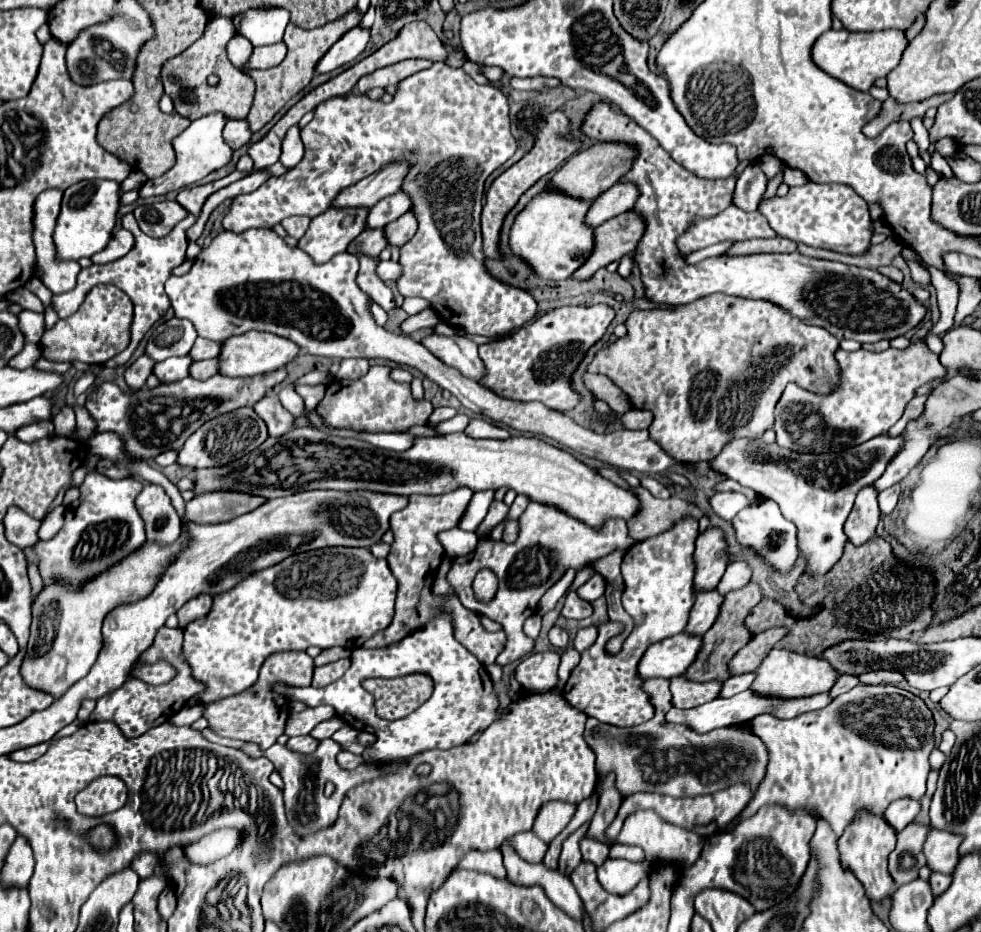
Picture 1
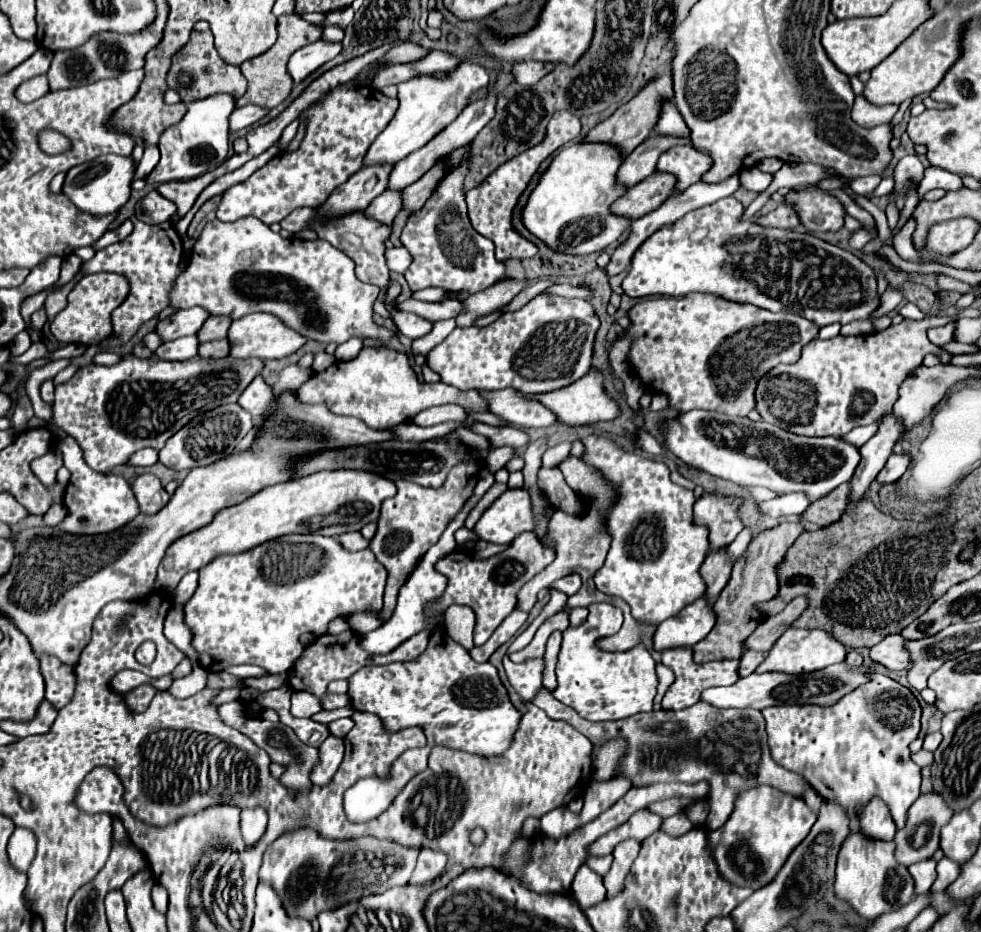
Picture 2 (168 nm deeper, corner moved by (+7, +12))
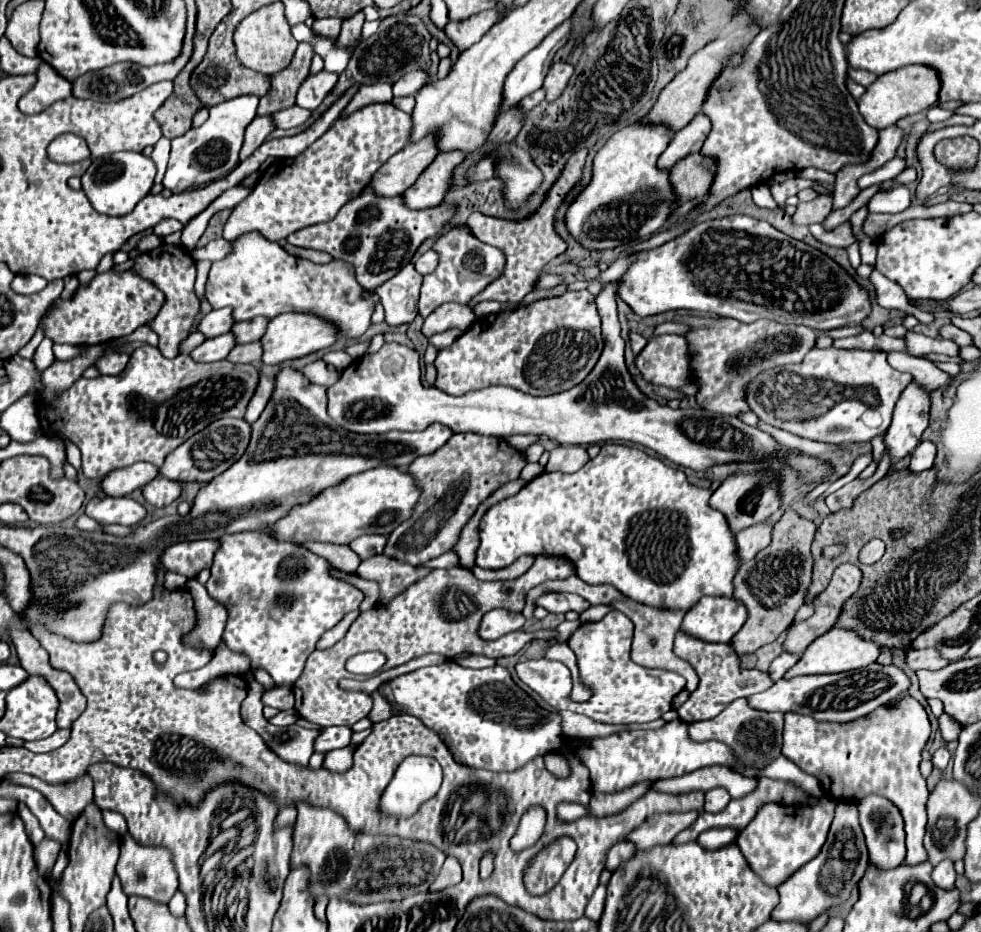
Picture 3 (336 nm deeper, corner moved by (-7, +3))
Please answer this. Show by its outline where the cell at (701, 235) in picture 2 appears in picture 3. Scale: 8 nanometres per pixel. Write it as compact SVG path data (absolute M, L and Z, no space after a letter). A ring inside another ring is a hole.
M730 215L722 219L702 221L684 235L646 251L622 277L618 295L632 307L638 317L648 317L672 309L688 309L696 313L712 313L732 317L742 323L756 319L772 319L780 323L808 325L816 331L858 325L872 311L872 297L840 263L822 251L796 241L766 221L748 215Z

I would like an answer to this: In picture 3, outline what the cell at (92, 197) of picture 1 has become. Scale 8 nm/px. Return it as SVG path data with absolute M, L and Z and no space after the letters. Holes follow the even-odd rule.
M112 153L108 157L96 159L88 171L82 175L82 189L90 199L92 207L104 215L126 215L133 211L136 204L146 197L152 189L156 175L154 161L142 153Z

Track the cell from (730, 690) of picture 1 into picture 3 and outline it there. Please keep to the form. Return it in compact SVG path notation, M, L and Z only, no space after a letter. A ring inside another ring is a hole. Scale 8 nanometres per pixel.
M782 653L778 655L772 663L770 663L770 669L768 669L768 675L772 681L778 681L782 679L782 675L798 661L798 655L790 655L790 653Z

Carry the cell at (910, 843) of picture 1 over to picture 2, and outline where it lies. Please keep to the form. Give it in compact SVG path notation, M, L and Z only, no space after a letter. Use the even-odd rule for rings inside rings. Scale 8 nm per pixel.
M936 792L920 794L920 798L908 810L908 822L906 822L906 826L900 832L896 832L896 836L894 836L894 842L896 842L896 860L900 864L904 864L904 866L910 866L914 862L932 858L932 854L938 850L940 828L950 822L952 814L954 812L950 812L950 808L946 808L946 802Z

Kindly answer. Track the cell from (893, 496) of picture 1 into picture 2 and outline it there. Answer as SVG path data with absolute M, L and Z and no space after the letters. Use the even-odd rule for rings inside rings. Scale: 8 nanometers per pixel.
M902 452L902 454L892 454L892 456L888 458L886 466L880 470L880 474L878 474L876 480L878 480L880 484L896 482L896 480L908 470L910 462L912 462L912 458L910 458L910 454L906 454L906 452Z

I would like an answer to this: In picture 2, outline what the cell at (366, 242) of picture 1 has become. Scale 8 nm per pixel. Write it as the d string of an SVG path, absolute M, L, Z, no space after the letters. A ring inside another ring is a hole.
M384 190L376 200L366 208L366 214L376 218L382 224L392 224L396 214L402 210L402 192Z

